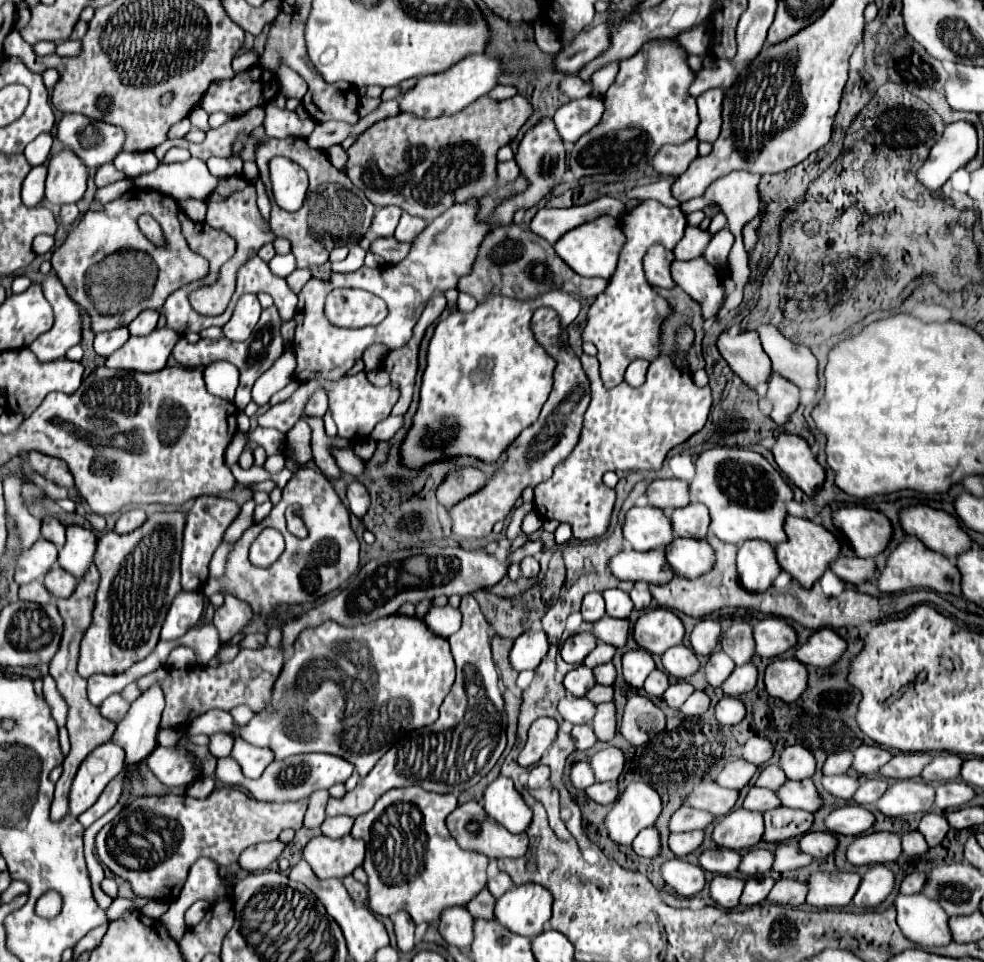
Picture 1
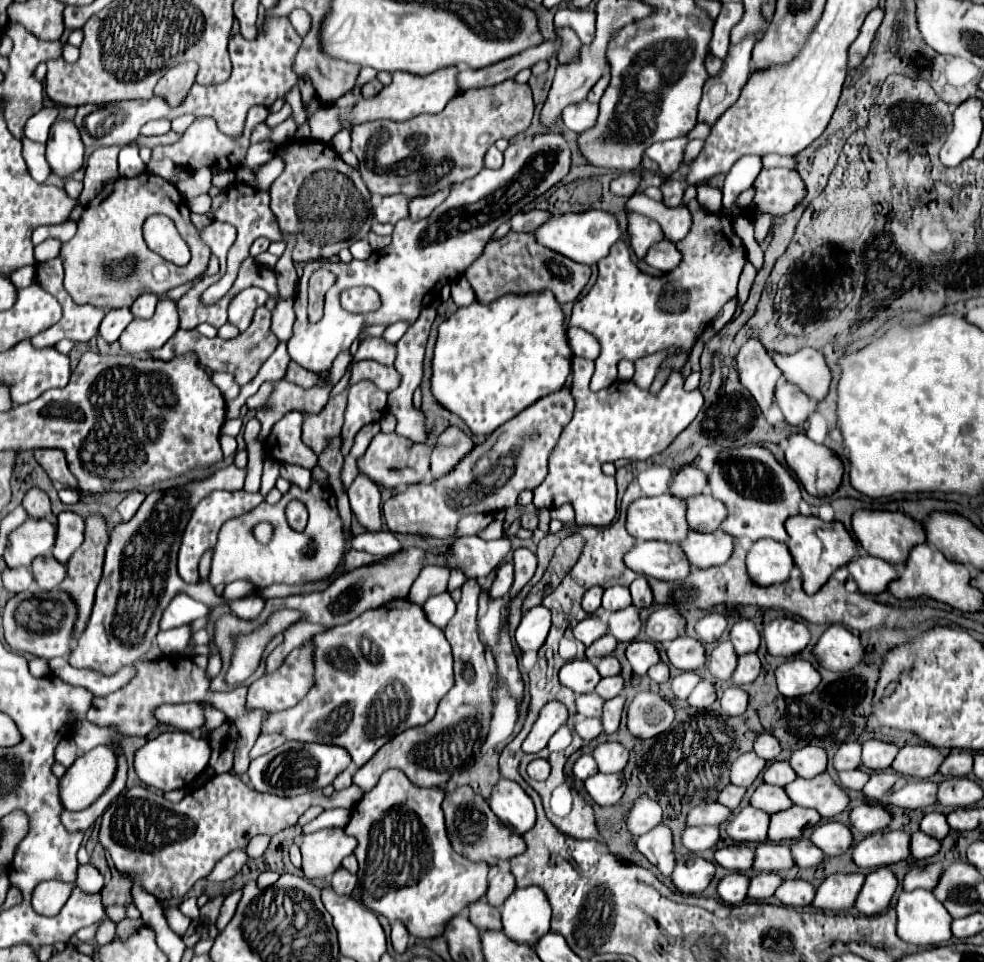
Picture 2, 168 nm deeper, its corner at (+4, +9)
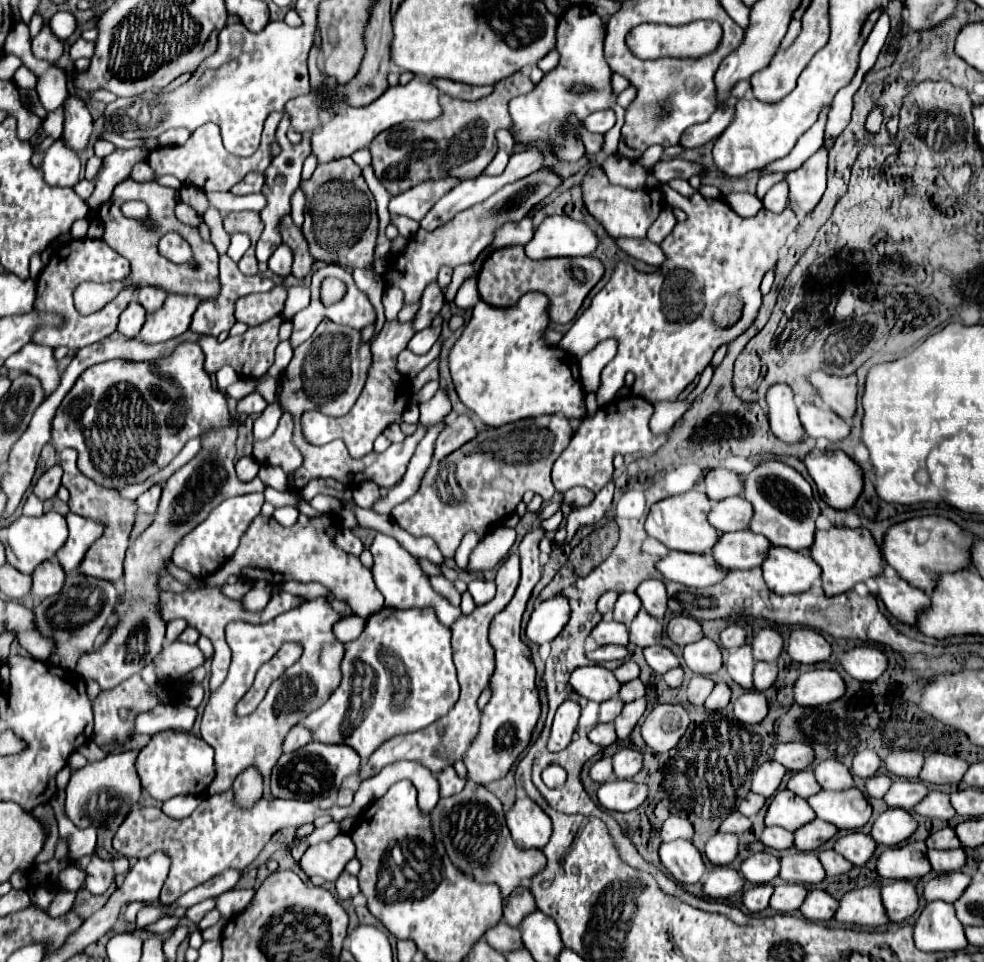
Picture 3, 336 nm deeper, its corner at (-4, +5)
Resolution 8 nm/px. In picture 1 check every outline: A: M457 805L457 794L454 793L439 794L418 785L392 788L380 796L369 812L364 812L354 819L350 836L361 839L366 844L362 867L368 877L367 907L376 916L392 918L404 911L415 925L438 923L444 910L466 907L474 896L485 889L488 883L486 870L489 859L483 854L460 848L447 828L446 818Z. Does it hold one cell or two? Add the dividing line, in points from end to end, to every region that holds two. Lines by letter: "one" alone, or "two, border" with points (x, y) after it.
A: one

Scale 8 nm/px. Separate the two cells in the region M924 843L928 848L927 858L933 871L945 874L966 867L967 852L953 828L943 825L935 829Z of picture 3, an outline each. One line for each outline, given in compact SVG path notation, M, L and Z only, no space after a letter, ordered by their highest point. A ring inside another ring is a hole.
M946 825L935 829L924 843L928 850L952 850L962 847L955 830Z
M963 847L952 850L927 850L927 858L933 871L945 874L952 871L960 871L966 867L967 852Z

